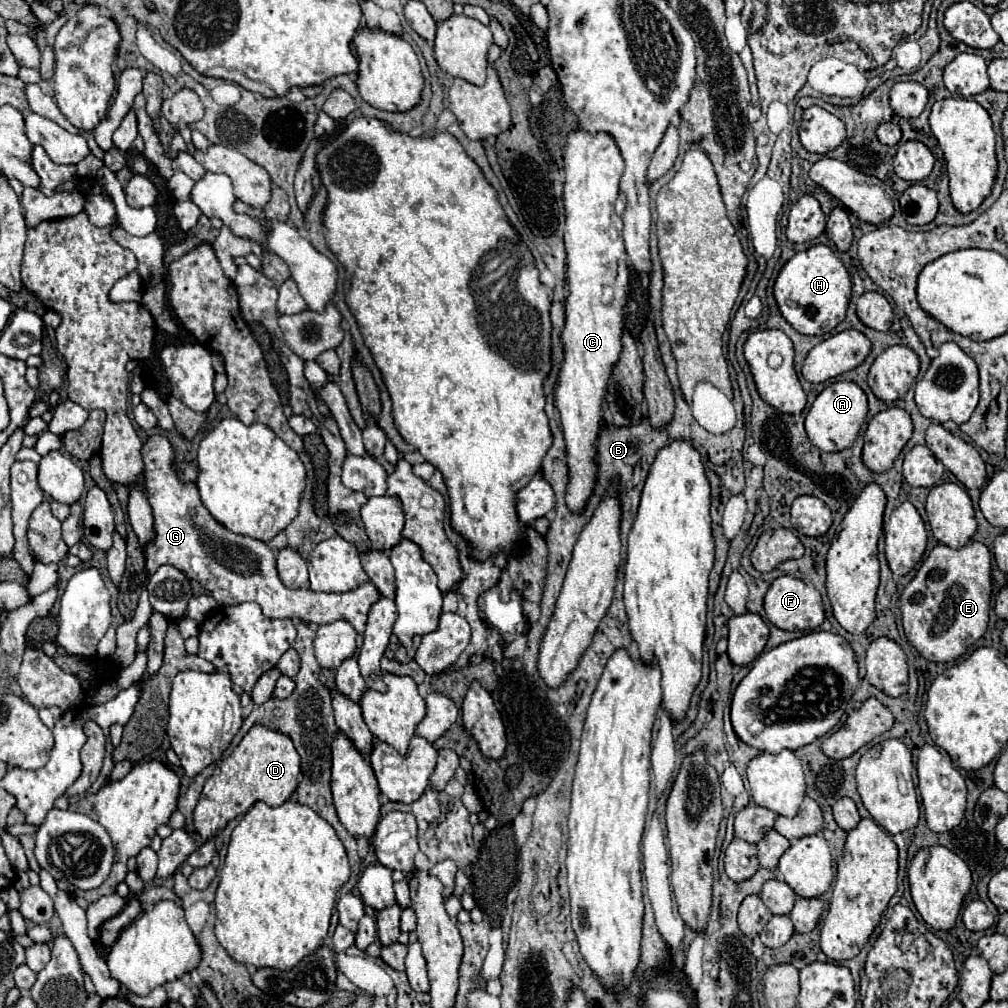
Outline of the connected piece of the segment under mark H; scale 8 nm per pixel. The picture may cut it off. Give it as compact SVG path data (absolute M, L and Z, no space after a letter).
M813 245L807 251L793 255L781 269L773 295L781 315L803 335L823 335L835 329L843 319L851 299L851 281L843 263L831 247Z

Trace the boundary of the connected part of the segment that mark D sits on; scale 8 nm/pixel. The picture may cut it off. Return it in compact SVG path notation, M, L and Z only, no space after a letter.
M253 725L233 753L221 761L219 771L207 779L195 807L197 833L203 839L209 839L231 819L249 811L249 807L253 807L257 801L265 801L269 807L279 807L297 789L299 773L301 759L291 737L265 725Z

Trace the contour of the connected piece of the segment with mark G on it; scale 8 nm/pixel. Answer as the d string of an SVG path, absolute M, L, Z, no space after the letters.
M151 435L141 447L141 457L145 465L141 487L153 509L155 527L155 537L145 547L149 573L155 573L161 565L169 563L181 569L189 579L195 579L205 585L219 605L255 601L261 605L263 615L269 619L289 617L315 625L327 625L337 619L343 619L351 623L359 635L363 635L367 613L371 605L381 597L373 583L363 583L361 587L347 593L287 589L277 575L275 555L267 547L267 543L255 537L231 533L205 509L199 499L197 485L191 481L181 481L179 473L175 473L175 449L165 435Z

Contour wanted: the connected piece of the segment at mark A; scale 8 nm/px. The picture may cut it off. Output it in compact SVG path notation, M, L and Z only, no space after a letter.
M837 381L831 383L829 387L825 387L817 399L813 401L807 417L805 417L805 431L809 441L825 451L825 453L833 453L833 451L843 451L847 447L853 445L853 441L857 439L861 425L865 423L867 417L867 397L863 393L863 389L851 381Z

